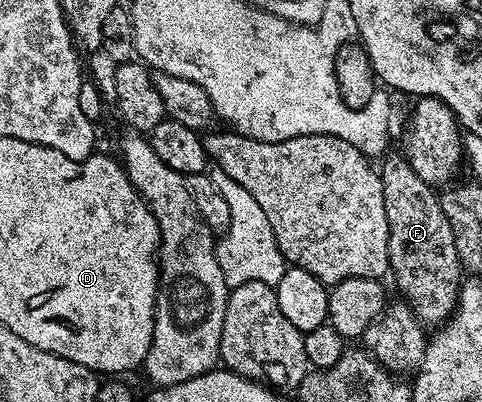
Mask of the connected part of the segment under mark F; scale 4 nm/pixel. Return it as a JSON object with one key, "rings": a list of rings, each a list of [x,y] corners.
{"rings":[[[389,152],[379,162],[378,172],[382,179],[382,199],[386,203],[388,268],[393,274],[396,272],[399,296],[407,301],[408,306],[416,313],[417,319],[424,322],[425,326],[439,327],[455,313],[456,300],[460,298],[462,266],[458,259],[458,251],[454,247],[454,231],[450,231],[450,223],[446,223],[446,215],[442,215],[437,190],[415,174],[403,152]]]}

